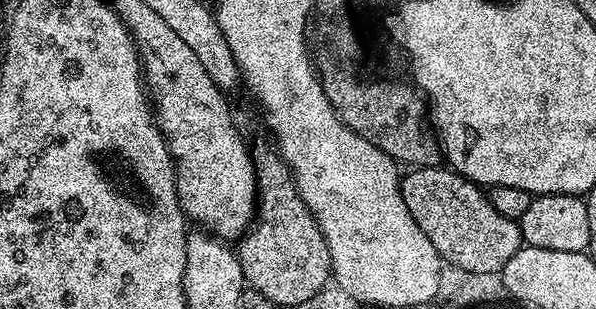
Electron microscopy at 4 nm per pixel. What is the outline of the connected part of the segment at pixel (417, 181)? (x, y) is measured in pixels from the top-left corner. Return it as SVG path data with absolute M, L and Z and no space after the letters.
M423 166L414 168L409 171L410 174L401 179L402 195L404 196L404 204L408 204L408 212L412 212L412 220L416 220L416 224L420 224L420 232L424 232L424 236L428 236L428 240L432 240L432 248L436 248L436 252L442 258L445 265L455 265L456 268L462 268L466 272L486 272L501 274L502 270L508 264L508 260L512 260L512 256L516 256L516 252L522 249L524 243L522 241L522 227L519 223L508 220L508 216L500 216L500 212L496 212L496 208L492 208L487 191L479 186L477 182L469 182L463 174L455 174L449 168L442 166Z

